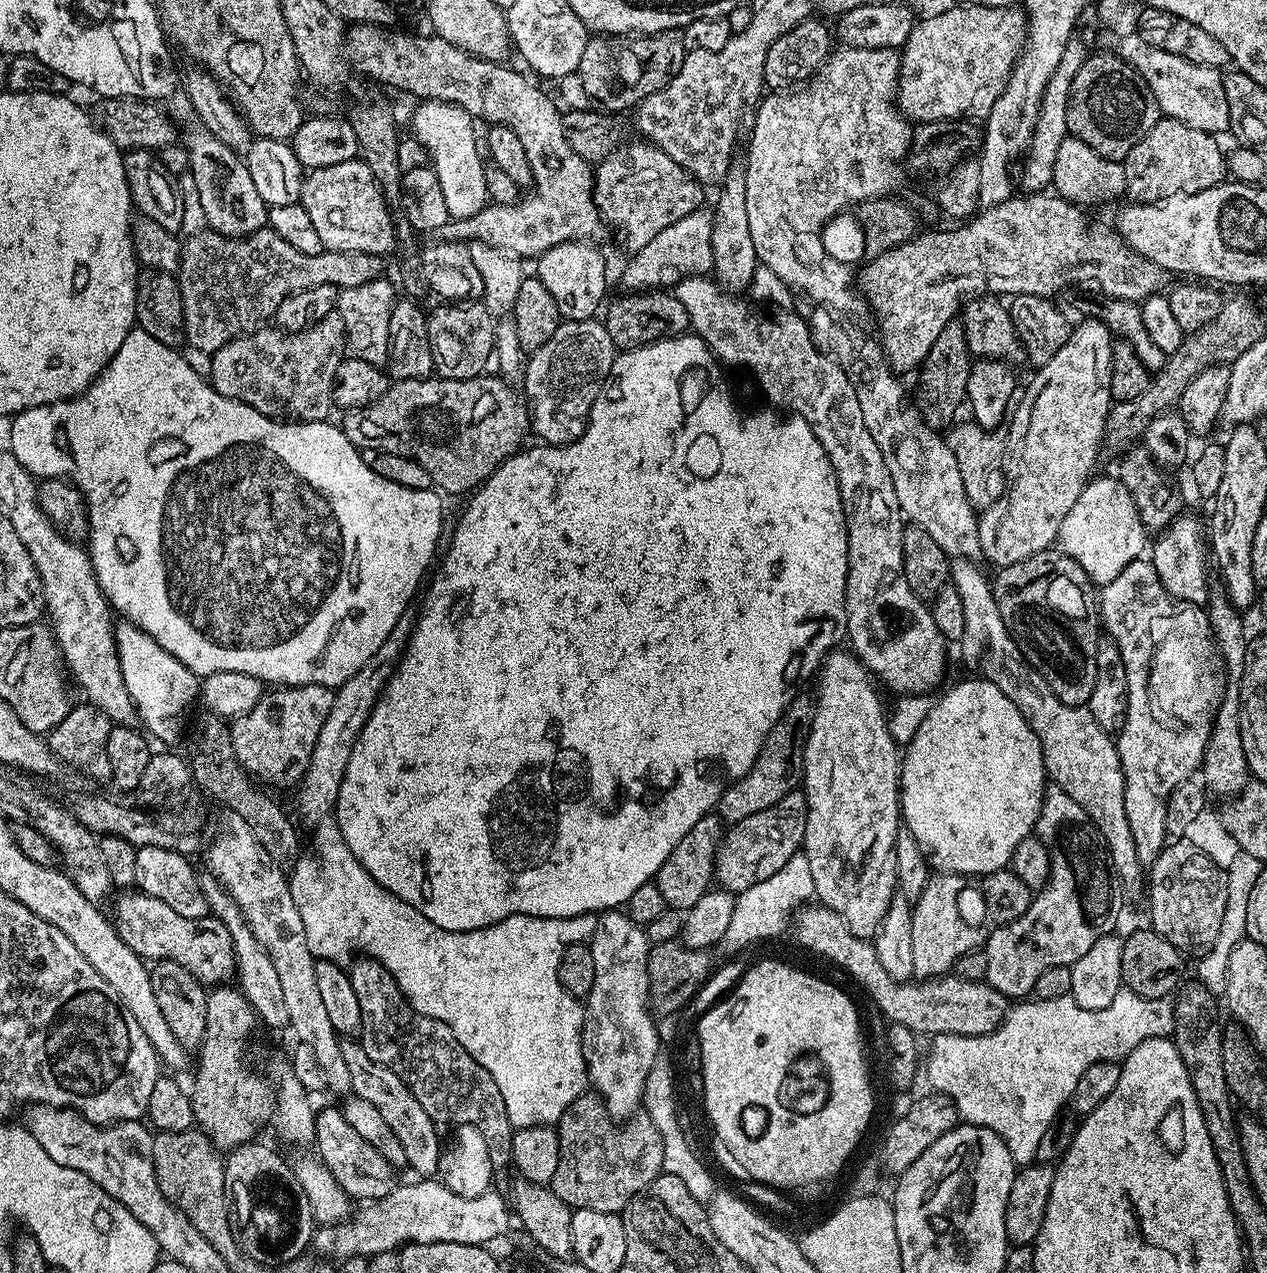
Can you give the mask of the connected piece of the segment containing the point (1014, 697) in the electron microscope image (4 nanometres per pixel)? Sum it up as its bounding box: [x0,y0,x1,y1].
[950,559,1142,890]

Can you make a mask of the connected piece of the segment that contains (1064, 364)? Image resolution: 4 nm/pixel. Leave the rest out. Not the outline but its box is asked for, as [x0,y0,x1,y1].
[979,318,1114,569]

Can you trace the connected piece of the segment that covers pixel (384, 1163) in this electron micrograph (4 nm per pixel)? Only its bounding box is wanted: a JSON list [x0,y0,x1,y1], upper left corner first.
[314,1108,398,1202]

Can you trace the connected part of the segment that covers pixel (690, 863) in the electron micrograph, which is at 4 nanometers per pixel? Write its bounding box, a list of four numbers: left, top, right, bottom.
[654,814,726,910]

